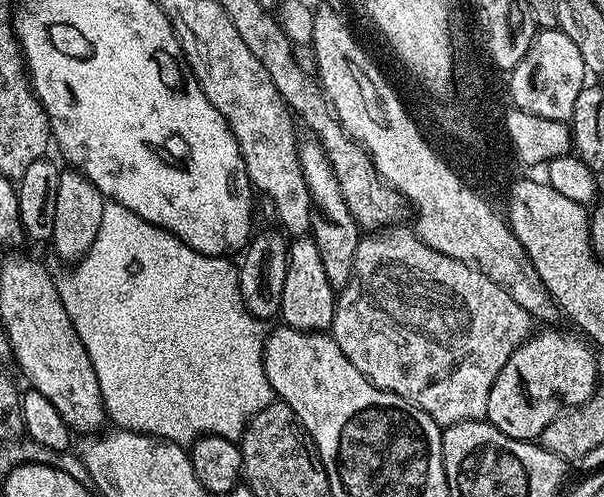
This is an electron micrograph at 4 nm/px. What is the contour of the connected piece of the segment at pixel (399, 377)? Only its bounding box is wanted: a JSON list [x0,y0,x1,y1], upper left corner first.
[330,225,533,428]

